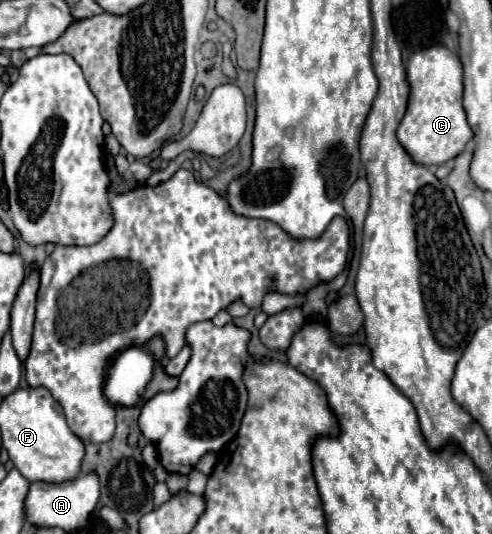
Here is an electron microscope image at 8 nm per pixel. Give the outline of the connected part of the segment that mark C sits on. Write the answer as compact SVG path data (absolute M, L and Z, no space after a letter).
M432 46L416 52L408 62L406 72L410 82L410 100L406 116L398 126L398 140L416 164L446 164L456 158L472 138L472 130L462 108L462 64L448 48Z

